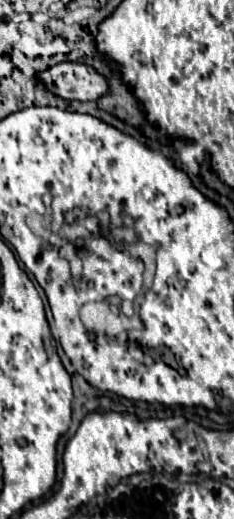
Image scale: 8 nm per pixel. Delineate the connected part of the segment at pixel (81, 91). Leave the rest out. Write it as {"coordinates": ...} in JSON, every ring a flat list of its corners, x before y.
{"coordinates":[[59,63,39,73,39,77,45,81,49,91,69,101,97,101,109,93,107,77,83,63]]}

